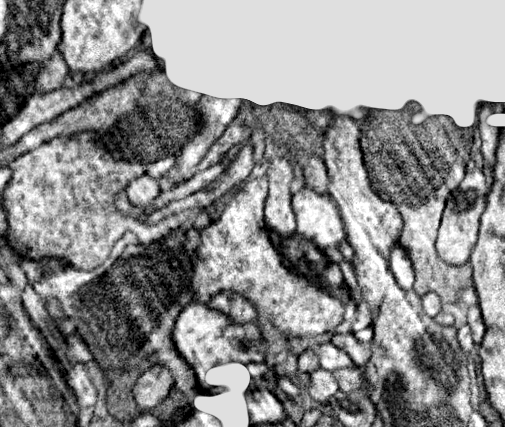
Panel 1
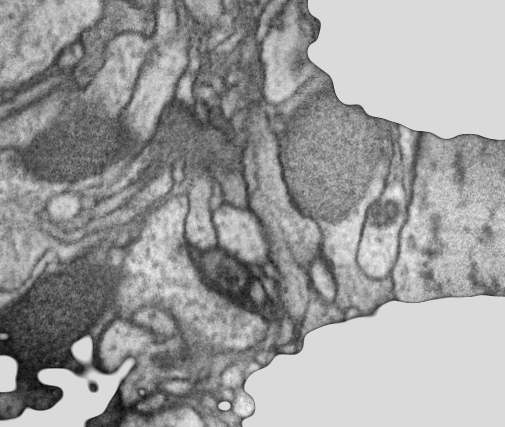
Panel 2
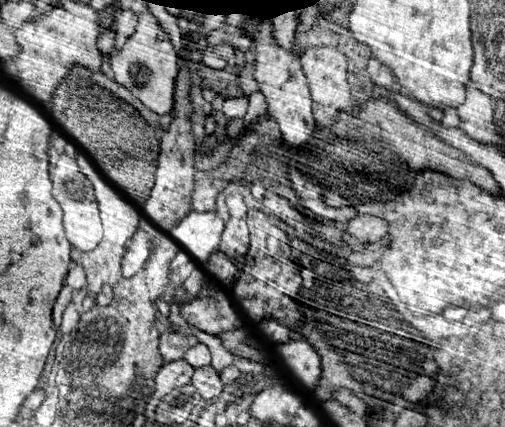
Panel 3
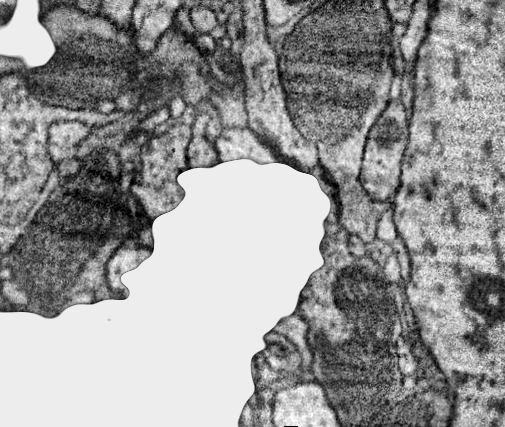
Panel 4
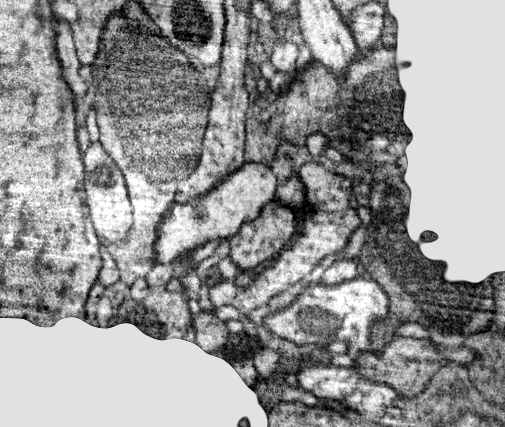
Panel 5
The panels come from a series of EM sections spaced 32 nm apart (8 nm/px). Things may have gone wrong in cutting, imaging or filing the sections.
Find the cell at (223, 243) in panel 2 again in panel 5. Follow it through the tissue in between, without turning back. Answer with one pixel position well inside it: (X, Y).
(216, 216)

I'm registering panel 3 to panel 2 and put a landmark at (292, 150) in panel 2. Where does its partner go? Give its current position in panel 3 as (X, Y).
(146, 156)

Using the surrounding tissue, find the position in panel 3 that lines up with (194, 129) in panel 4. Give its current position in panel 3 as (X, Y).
(243, 215)

